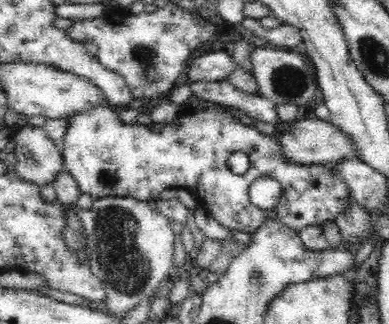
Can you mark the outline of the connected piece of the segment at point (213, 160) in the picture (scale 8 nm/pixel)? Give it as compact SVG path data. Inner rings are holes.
M99 106L93 109L82 109L67 118L64 139L63 170L67 171L79 185L82 194L88 195L93 201L107 196L133 197L137 200L155 201L166 189L187 189L195 194L198 206L207 212L225 228L240 232L256 233L267 222L281 222L299 234L305 227L322 227L327 220L336 220L336 216L348 209L354 202L349 184L337 170L329 165L300 164L284 157L285 148L277 136L267 136L258 132L255 126L246 126L233 115L219 108L200 109L181 116L171 126L152 124L142 126L138 123L127 125L119 120L117 110ZM235 152L244 152L249 156L249 170L242 176L233 174L226 161ZM268 177L281 184L282 195L275 208L261 210L251 201L249 190L251 184L259 178Z

